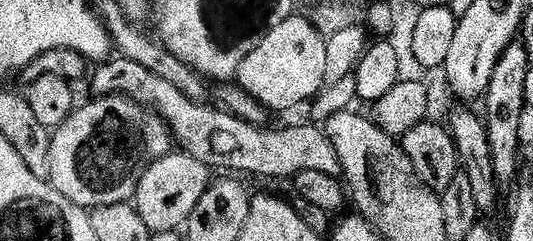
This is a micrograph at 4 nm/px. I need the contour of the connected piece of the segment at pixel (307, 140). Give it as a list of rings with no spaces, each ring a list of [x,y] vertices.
[[[112,58],[97,68],[100,69],[97,72],[95,69],[90,76],[93,97],[126,96],[144,108],[159,112],[172,133],[173,141],[211,170],[225,168],[228,174],[245,172],[248,176],[265,176],[268,180],[280,180],[283,176],[295,178],[302,174],[302,170],[321,171],[335,177],[341,175],[340,159],[327,131],[314,123],[304,122],[297,128],[266,132],[265,127],[239,120],[223,107],[210,108],[209,103],[199,104],[186,98],[186,94],[179,92],[172,83],[158,78],[158,74],[146,70],[146,66],[138,66],[138,62]]]

